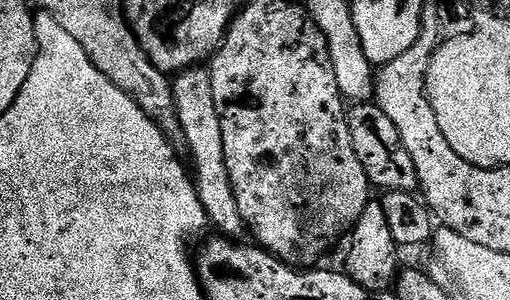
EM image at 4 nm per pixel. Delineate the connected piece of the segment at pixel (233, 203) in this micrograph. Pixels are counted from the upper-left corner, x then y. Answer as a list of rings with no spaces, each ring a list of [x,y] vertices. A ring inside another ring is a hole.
[[[203,66],[189,68],[174,77],[173,87],[181,136],[182,139],[187,139],[187,148],[191,151],[189,164],[193,169],[195,188],[199,192],[201,206],[205,206],[210,227],[227,238],[242,237],[239,235],[244,235],[245,225],[241,210],[237,210],[237,198],[233,194],[229,170],[225,166],[225,142],[221,138],[221,118],[217,118],[217,102],[213,102],[210,71]]]

